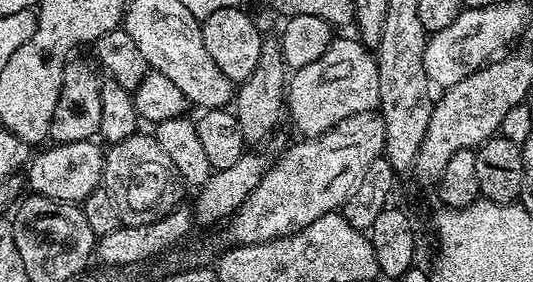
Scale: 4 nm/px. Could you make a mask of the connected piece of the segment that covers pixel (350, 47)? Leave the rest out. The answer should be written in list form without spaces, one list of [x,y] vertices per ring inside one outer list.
[[[350,36],[335,37],[320,60],[312,60],[312,64],[304,64],[304,68],[289,75],[284,106],[299,135],[315,138],[340,124],[340,120],[348,120],[348,116],[377,111],[379,100],[378,59],[357,37]]]

